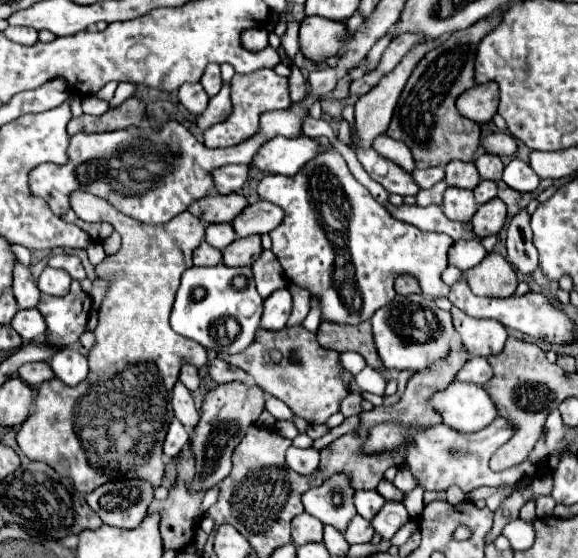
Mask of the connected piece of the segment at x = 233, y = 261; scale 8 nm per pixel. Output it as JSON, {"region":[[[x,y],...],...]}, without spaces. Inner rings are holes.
{"region":[[[251,235],[245,239],[235,239],[225,251],[223,251],[223,263],[229,267],[237,265],[253,265],[255,259],[261,255],[261,237]]]}

